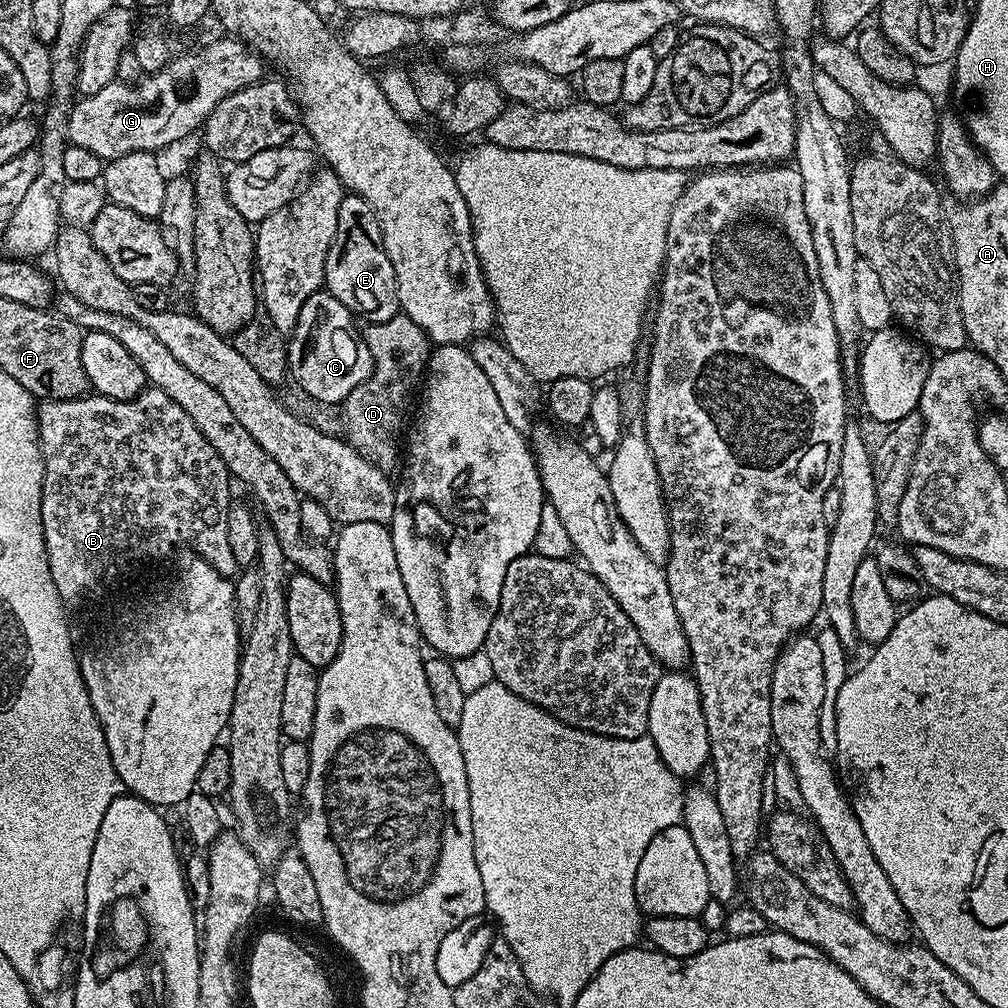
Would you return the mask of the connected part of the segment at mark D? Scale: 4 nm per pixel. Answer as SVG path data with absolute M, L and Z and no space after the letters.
M403 314L390 318L390 322L365 323L362 335L372 351L372 376L339 405L340 420L344 423L342 436L362 458L374 466L392 470L402 456L402 437L406 432L404 415L408 412L412 391L425 375L430 341L422 326Z

